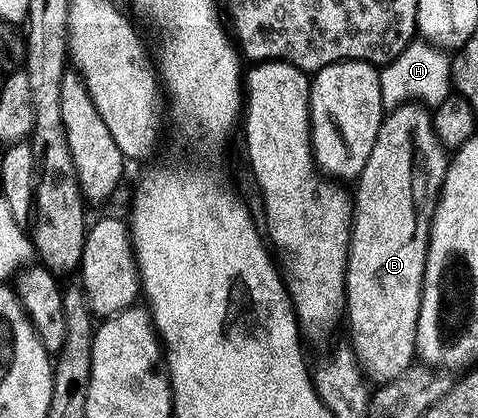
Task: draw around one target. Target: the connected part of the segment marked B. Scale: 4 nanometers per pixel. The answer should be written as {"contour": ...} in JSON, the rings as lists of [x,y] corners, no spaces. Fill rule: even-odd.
{"contour":[[[408,103],[398,105],[384,116],[377,143],[373,143],[373,151],[369,151],[365,167],[354,178],[351,244],[347,247],[345,275],[345,325],[347,321],[347,333],[351,336],[349,347],[372,382],[397,379],[397,375],[401,375],[401,371],[408,369],[416,360],[417,315],[421,305],[423,264],[427,258],[429,232],[422,205],[427,189],[435,195],[443,186],[448,160],[448,150],[438,139],[432,114],[422,104]]]}

